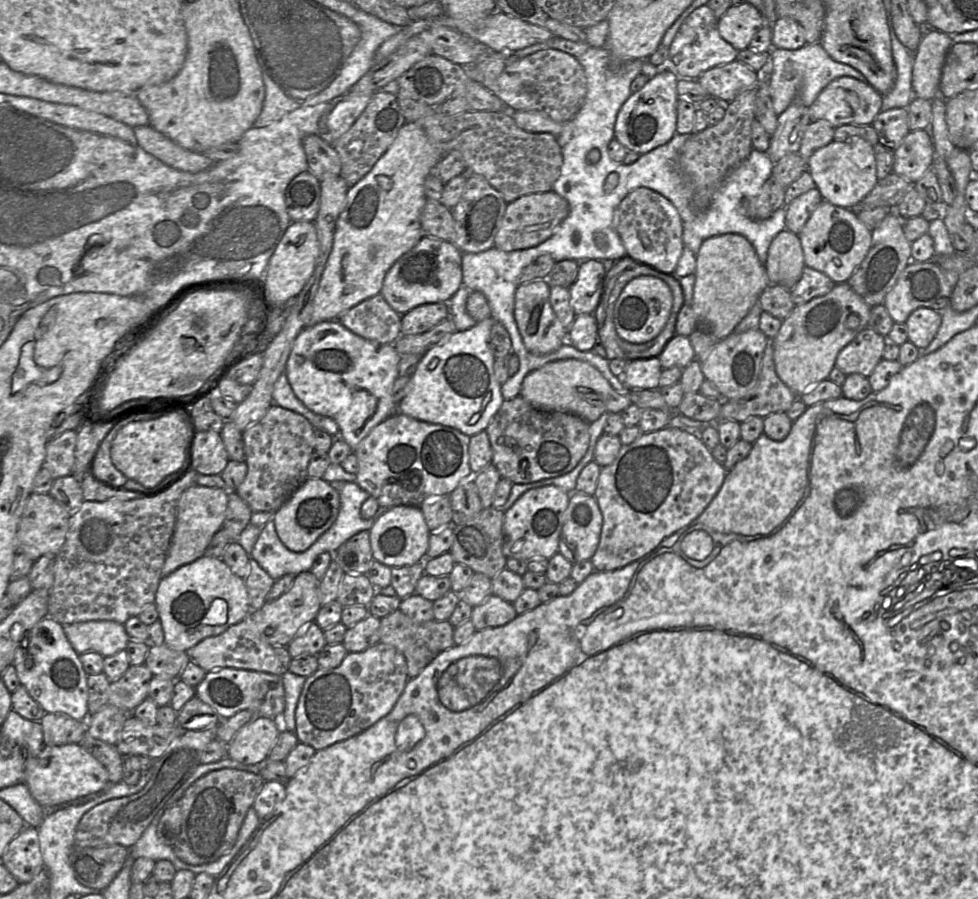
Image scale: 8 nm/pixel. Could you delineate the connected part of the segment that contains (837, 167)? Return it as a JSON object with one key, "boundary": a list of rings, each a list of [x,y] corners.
{"boundary":[[[851,136],[844,141],[833,140],[826,146],[819,148],[808,159],[806,167],[823,200],[842,208],[852,209],[858,205],[878,182],[874,148],[859,136]]]}

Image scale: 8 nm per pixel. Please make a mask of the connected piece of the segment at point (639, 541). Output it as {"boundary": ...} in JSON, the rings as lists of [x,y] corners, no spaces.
{"boundary":[[[667,426],[642,433],[635,441],[622,445],[615,460],[601,467],[595,494],[602,514],[600,541],[591,558],[594,571],[613,571],[640,559],[664,539],[699,517],[721,488],[727,471],[712,456],[697,435]]]}

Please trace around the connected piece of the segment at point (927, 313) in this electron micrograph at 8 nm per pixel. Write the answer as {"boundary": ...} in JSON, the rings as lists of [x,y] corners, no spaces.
{"boundary":[[[927,307],[914,310],[905,322],[908,341],[919,350],[924,350],[934,339],[941,323],[941,312]]]}

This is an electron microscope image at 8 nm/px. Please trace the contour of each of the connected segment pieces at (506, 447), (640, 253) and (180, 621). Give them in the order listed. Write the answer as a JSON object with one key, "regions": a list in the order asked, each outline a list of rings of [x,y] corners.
{"regions":[[[[521,395],[504,400],[485,430],[492,447],[491,463],[501,478],[512,484],[560,477],[572,471],[585,455],[591,423],[573,413],[537,408]]],[[[647,187],[636,188],[614,210],[612,225],[622,240],[627,256],[662,273],[674,273],[684,248],[683,222],[667,198]]],[[[206,555],[162,577],[154,604],[162,624],[164,644],[184,652],[208,637],[223,633],[251,611],[245,580],[234,574],[222,559]]]]}

